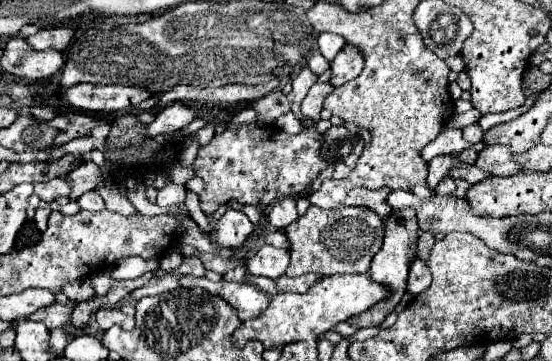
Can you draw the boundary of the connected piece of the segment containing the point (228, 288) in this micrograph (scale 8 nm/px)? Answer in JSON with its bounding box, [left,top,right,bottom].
[181,275,269,321]

